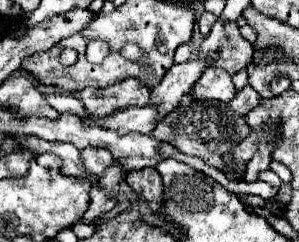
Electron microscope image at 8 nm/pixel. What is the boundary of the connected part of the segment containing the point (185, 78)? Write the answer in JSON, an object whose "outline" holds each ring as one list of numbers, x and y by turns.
{"outline":[[188,61,180,65,172,65,166,73,166,77,160,81,158,89,152,89,152,105,158,111,156,123,160,123,170,111,178,107,182,101,182,95,186,95,192,85,198,81,202,69,208,65,204,61]]}

